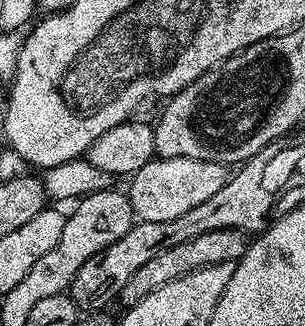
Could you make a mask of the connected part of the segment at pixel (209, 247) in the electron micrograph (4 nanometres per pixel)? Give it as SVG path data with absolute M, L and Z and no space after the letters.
M239 229L206 231L206 235L198 235L198 239L186 239L186 243L178 243L174 247L154 255L154 259L149 259L144 266L138 267L138 271L134 271L134 275L130 275L130 283L126 283L126 287L122 287L118 298L119 304L124 304L124 307L137 305L139 301L146 299L146 295L150 295L150 291L158 291L158 287L166 287L166 283L174 283L174 279L182 279L182 275L190 275L207 265L217 265L227 261L235 263L248 250L249 244L249 238L241 233Z

